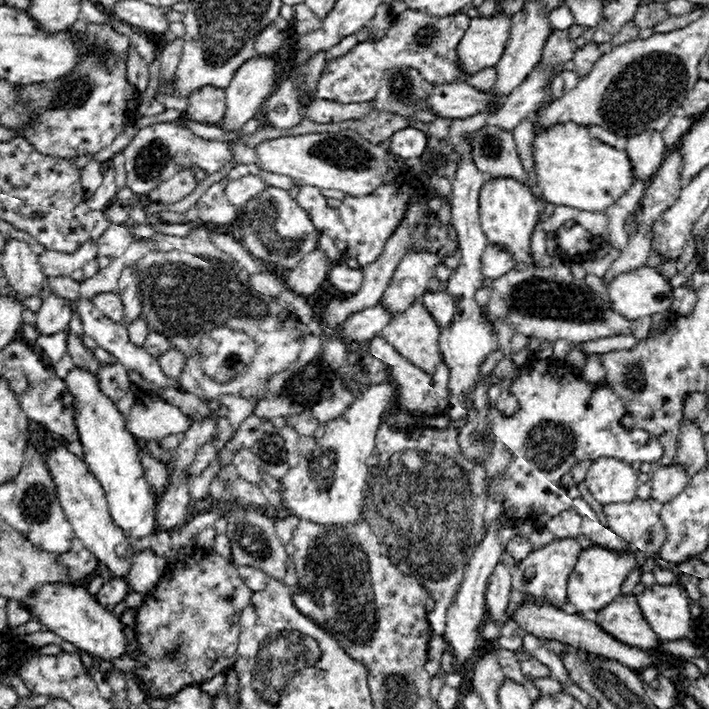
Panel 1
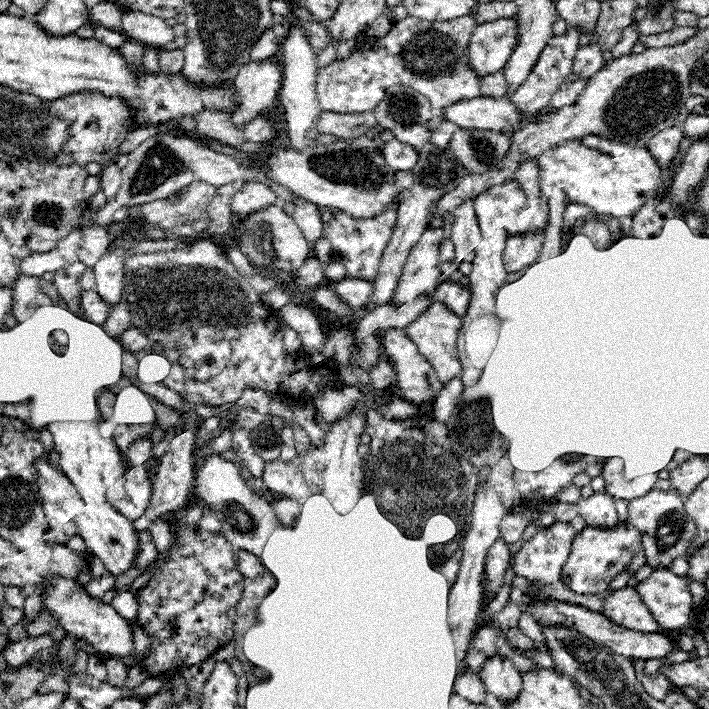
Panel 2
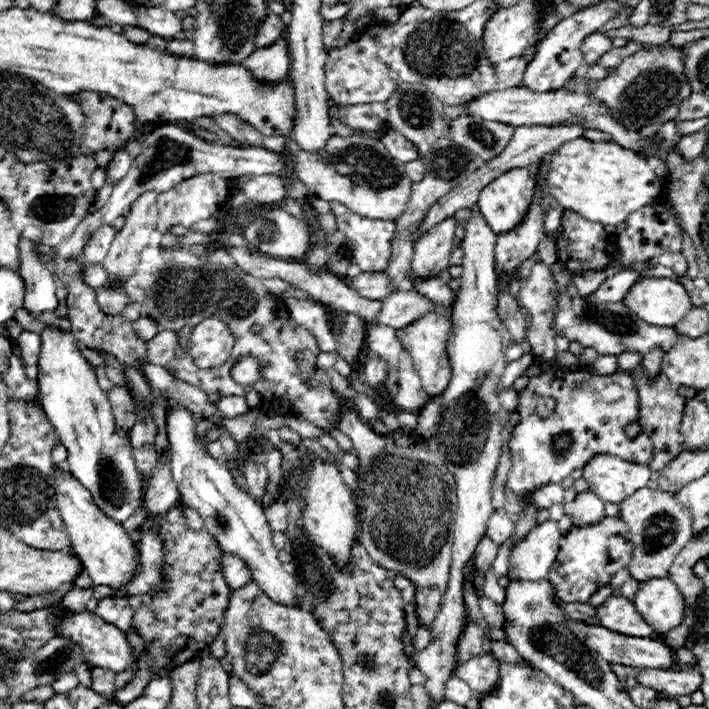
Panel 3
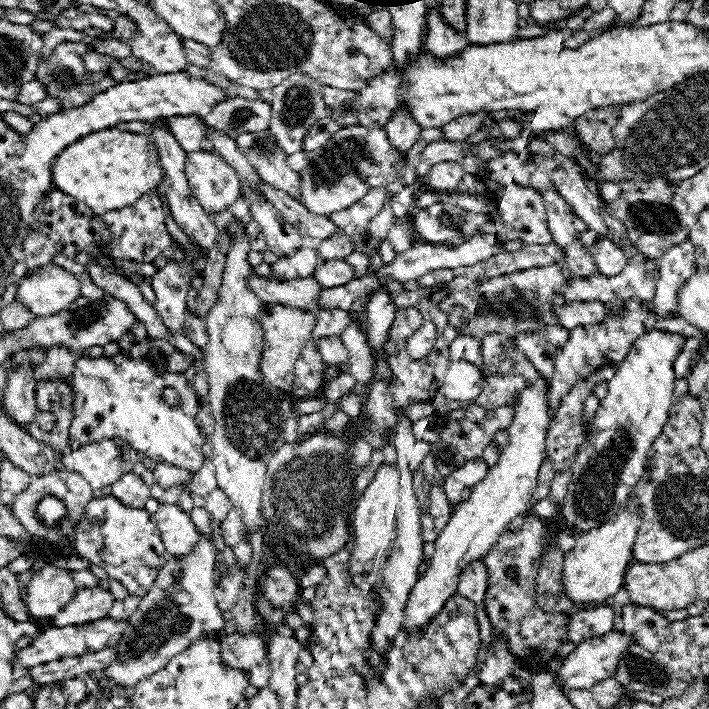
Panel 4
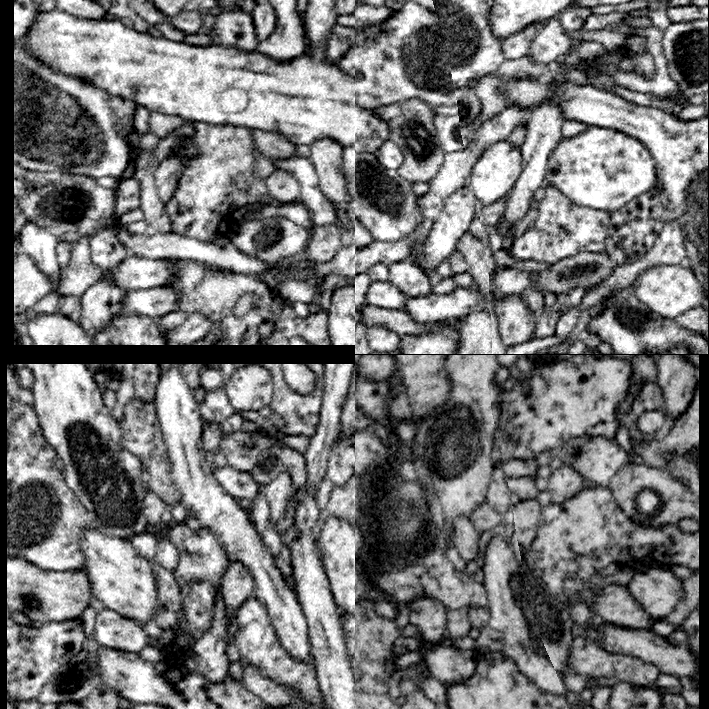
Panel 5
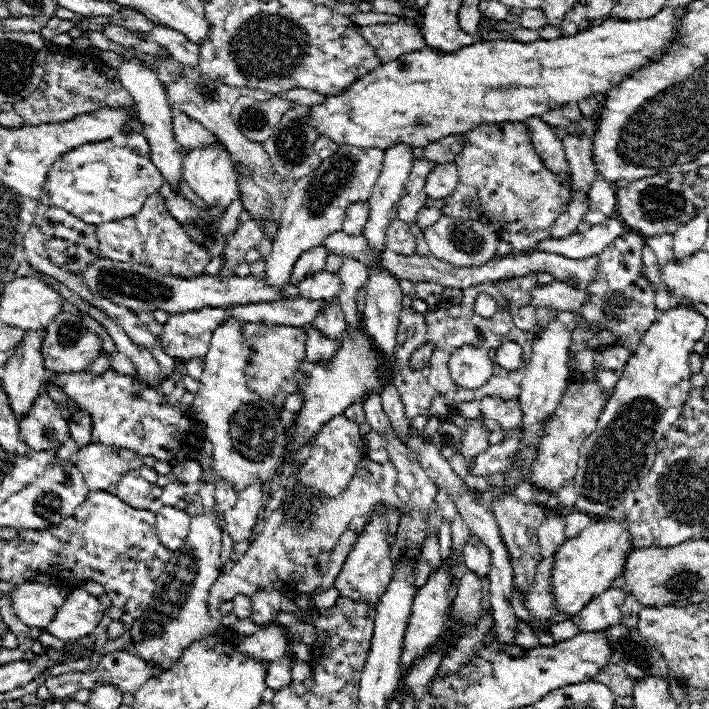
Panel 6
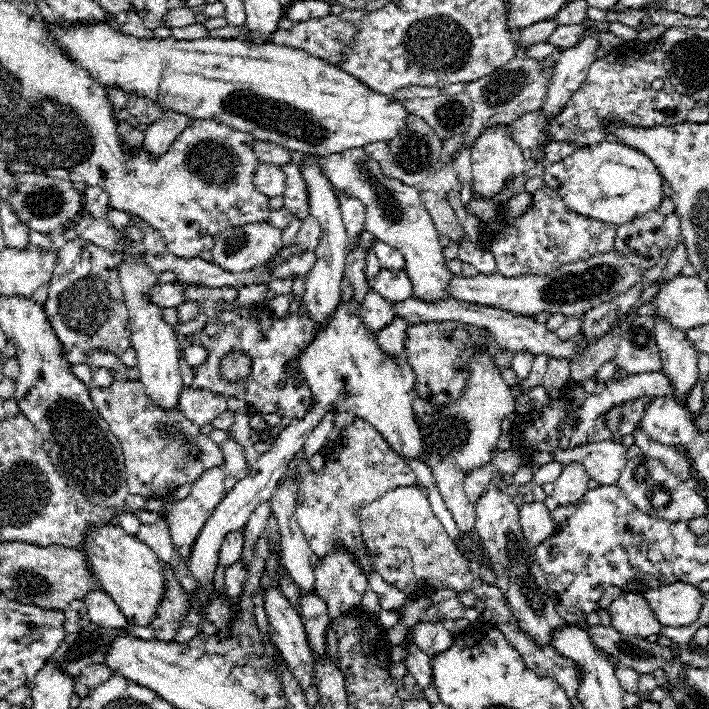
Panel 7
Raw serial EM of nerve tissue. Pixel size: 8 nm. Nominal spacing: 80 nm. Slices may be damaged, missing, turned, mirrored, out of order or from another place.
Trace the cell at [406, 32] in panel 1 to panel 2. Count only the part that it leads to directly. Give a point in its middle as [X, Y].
[432, 57]

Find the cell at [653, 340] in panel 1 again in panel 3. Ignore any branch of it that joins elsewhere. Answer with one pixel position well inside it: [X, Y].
[692, 364]

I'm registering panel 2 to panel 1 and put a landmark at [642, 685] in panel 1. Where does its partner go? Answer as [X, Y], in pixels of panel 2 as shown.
[640, 672]

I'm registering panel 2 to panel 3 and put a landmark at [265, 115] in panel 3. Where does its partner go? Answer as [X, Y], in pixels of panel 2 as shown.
[255, 122]

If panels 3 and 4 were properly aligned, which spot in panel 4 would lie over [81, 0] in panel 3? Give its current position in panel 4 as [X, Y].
[623, 12]

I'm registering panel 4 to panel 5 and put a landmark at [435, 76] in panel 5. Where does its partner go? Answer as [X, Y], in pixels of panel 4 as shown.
[278, 54]

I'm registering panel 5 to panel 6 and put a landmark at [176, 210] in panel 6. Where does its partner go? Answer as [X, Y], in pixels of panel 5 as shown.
[528, 197]

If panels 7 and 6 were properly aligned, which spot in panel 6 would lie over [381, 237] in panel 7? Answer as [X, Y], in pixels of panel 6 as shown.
[327, 237]

